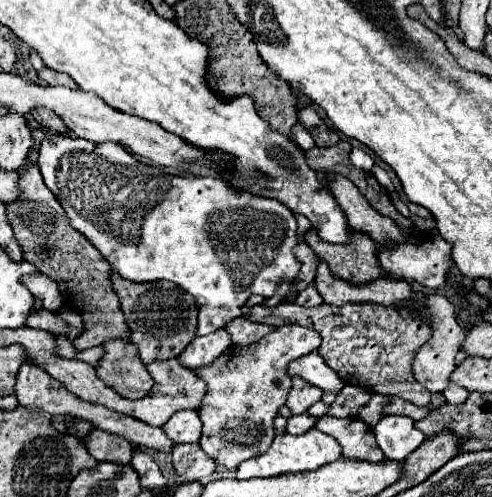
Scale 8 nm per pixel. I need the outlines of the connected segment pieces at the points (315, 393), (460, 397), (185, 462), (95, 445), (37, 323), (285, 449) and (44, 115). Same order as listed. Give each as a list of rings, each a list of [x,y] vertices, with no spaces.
[[[293,377],[293,387],[289,391],[289,399],[287,399],[287,407],[293,411],[293,415],[301,415],[305,413],[313,403],[317,403],[321,399],[323,391],[301,381],[299,377]]]
[[[449,385],[445,391],[443,391],[443,397],[447,403],[455,405],[455,403],[463,403],[467,397],[469,397],[469,391],[465,391],[463,387],[459,385]]]
[[[199,443],[191,445],[175,445],[173,449],[173,467],[177,471],[175,481],[193,481],[193,479],[203,479],[209,477],[217,461],[209,455],[203,453]]]
[[[93,429],[87,439],[89,439],[87,451],[97,461],[109,461],[109,463],[119,463],[119,465],[131,463],[135,447],[129,441],[125,441],[123,437],[117,437],[113,433],[105,433],[101,429]]]
[[[39,309],[35,313],[31,313],[27,317],[27,327],[35,327],[35,329],[45,329],[49,333],[55,333],[55,335],[67,335],[67,325],[65,321],[61,321],[57,317],[57,313],[51,313],[47,309]]]
[[[309,429],[309,433],[303,435],[277,435],[275,441],[271,443],[271,447],[257,455],[251,457],[249,461],[243,461],[237,467],[237,479],[251,479],[251,477],[277,477],[283,473],[303,473],[303,471],[315,471],[319,467],[323,467],[325,463],[331,463],[335,459],[341,457],[341,447],[337,441],[333,441],[333,437],[321,433],[319,429]]]
[[[37,109],[33,111],[33,117],[37,119],[37,123],[43,127],[43,129],[49,129],[49,131],[59,131],[59,133],[69,133],[67,125],[61,121],[61,117],[57,117],[53,111],[47,111],[47,109]]]

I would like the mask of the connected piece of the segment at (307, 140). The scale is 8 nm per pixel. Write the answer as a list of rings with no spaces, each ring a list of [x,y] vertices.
[[[297,121],[297,125],[293,127],[293,131],[291,131],[291,135],[293,135],[293,141],[301,147],[301,149],[311,149],[313,145],[315,145],[315,141],[313,141],[313,137],[311,137],[311,133],[303,127],[303,125],[299,125],[299,121]]]

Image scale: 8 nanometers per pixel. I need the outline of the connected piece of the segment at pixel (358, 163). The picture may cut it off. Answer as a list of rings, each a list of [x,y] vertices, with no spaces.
[[[353,149],[351,151],[351,161],[353,161],[355,167],[359,167],[363,171],[371,171],[371,167],[373,167],[373,159],[363,149]]]

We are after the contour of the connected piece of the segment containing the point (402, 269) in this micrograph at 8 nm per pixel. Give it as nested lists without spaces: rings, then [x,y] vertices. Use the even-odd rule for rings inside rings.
[[[439,235],[427,237],[421,245],[413,245],[413,243],[403,243],[403,245],[389,245],[387,249],[383,249],[379,253],[379,261],[381,267],[385,269],[387,275],[397,275],[403,279],[413,279],[425,287],[437,289],[441,285],[445,285],[445,275],[449,271],[449,267],[453,265],[451,261],[451,245],[441,239]]]

